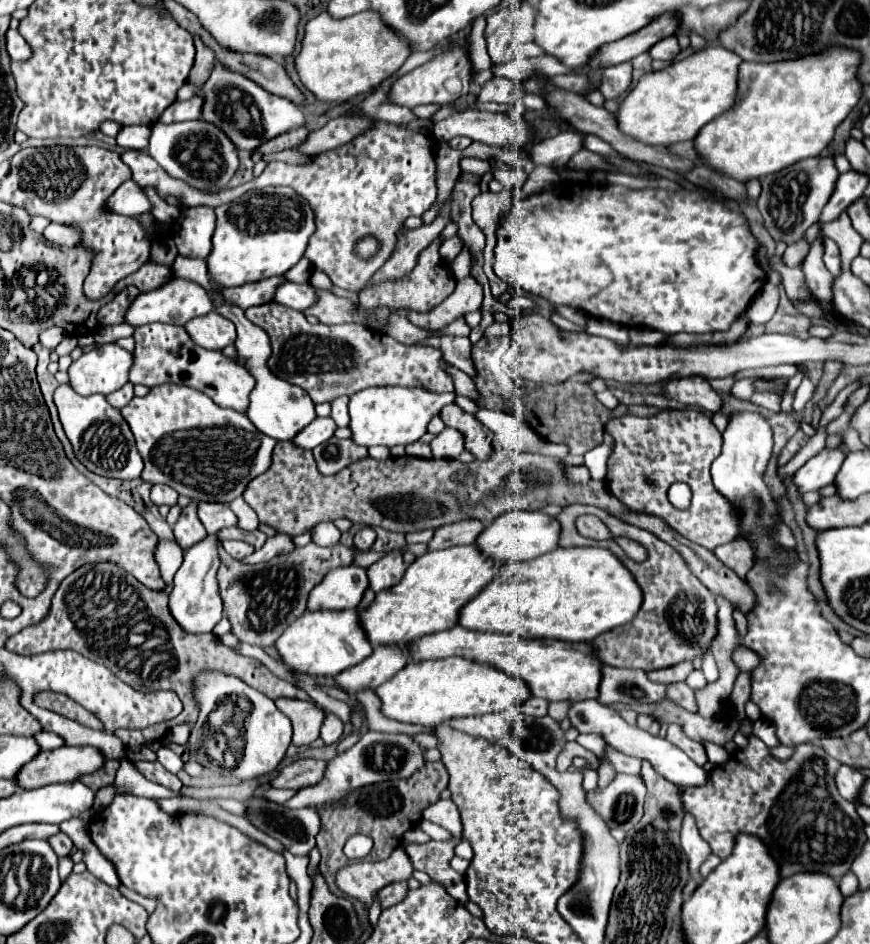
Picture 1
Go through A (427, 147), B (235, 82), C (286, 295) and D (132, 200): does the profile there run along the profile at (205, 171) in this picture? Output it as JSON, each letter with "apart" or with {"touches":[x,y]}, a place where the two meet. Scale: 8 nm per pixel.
{"A":{"touches":[181,179]},"B":{"touches":[221,130]},"C":"apart","D":"apart"}

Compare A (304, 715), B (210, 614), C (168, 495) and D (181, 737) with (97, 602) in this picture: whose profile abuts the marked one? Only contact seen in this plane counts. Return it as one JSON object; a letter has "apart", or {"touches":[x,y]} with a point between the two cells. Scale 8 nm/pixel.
{"A":{"touches":[292,698]},"B":{"touches":[179,624]},"C":"apart","D":{"touches":[177,725]}}

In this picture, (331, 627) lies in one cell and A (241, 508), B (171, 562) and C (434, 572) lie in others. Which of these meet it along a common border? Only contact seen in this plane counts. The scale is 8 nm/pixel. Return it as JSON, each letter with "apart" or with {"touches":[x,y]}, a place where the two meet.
{"A":"apart","B":"apart","C":{"touches":[363,630]}}

